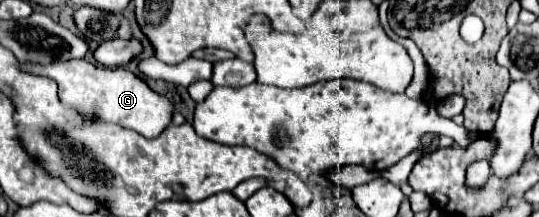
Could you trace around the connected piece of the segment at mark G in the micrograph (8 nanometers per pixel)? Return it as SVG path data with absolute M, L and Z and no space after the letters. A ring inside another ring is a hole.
M71 59L65 63L55 63L47 67L39 65L23 65L23 69L35 73L35 75L47 75L55 81L59 81L59 97L63 103L75 107L79 113L89 113L99 117L101 121L117 123L127 129L135 129L143 137L157 137L169 123L173 115L171 103L157 95L147 87L147 83L125 69L109 69L101 65L87 63L83 59Z

